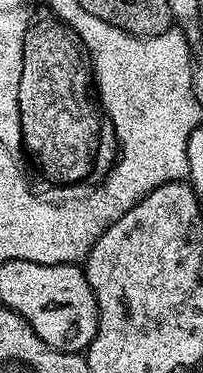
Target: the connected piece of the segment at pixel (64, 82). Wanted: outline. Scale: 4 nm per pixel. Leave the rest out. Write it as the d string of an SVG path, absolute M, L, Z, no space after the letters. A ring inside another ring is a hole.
M56 17L34 18L26 30L23 41L23 69L19 77L17 108L21 123L20 142L29 150L33 163L53 183L77 183L85 179L95 167L97 138L101 135L102 116L96 102L89 100L91 95L91 64L85 54L81 38L66 23Z

